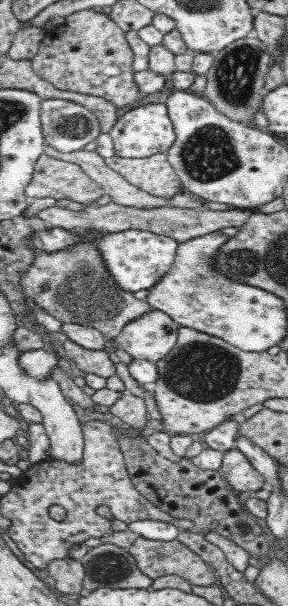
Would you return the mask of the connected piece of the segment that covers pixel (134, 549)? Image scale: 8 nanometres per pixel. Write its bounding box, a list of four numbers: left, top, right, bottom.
[128,537,216,586]

